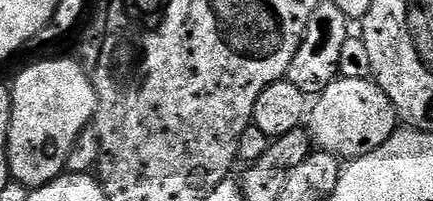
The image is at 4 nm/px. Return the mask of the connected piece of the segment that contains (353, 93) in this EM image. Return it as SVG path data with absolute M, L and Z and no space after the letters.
M372 78L334 79L312 100L307 111L307 130L312 146L342 161L357 159L382 147L398 127L397 110Z

